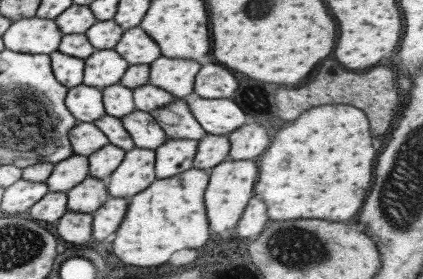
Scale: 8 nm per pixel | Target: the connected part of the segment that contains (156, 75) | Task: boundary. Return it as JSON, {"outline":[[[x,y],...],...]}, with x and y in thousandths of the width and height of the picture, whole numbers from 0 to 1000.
{"outline":[[[381,201],[355,226],[350,297],[407,333],[416,351],[459,348],[461,269],[470,262],[470,226],[456,211],[400,211]]]}

